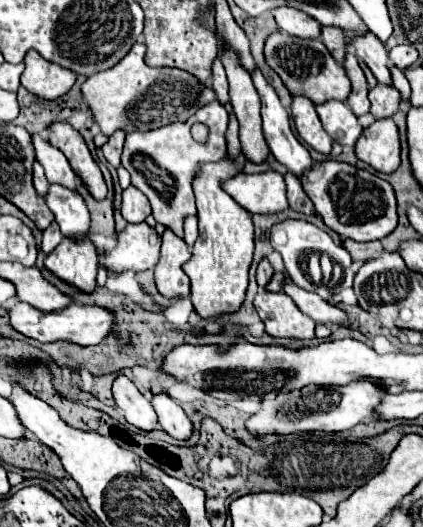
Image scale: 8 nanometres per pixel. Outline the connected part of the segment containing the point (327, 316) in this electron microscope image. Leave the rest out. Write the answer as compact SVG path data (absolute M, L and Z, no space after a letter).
M286 277L284 293L288 293L296 301L298 309L302 313L306 313L308 317L312 317L316 323L332 323L332 325L340 325L340 327L348 323L348 315L346 315L344 309L340 309L336 305L330 305L328 301L324 301L316 293L310 293L310 291L300 289L288 277Z

